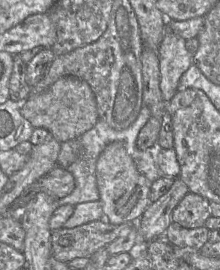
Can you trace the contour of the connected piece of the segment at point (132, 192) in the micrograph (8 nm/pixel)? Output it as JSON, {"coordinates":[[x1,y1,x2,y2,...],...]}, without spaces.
{"coordinates":[[121,142,108,144,100,154,96,164,96,180,99,201,102,205,104,219,112,224,137,222,150,203,150,186,152,182,141,174,131,156]]}

